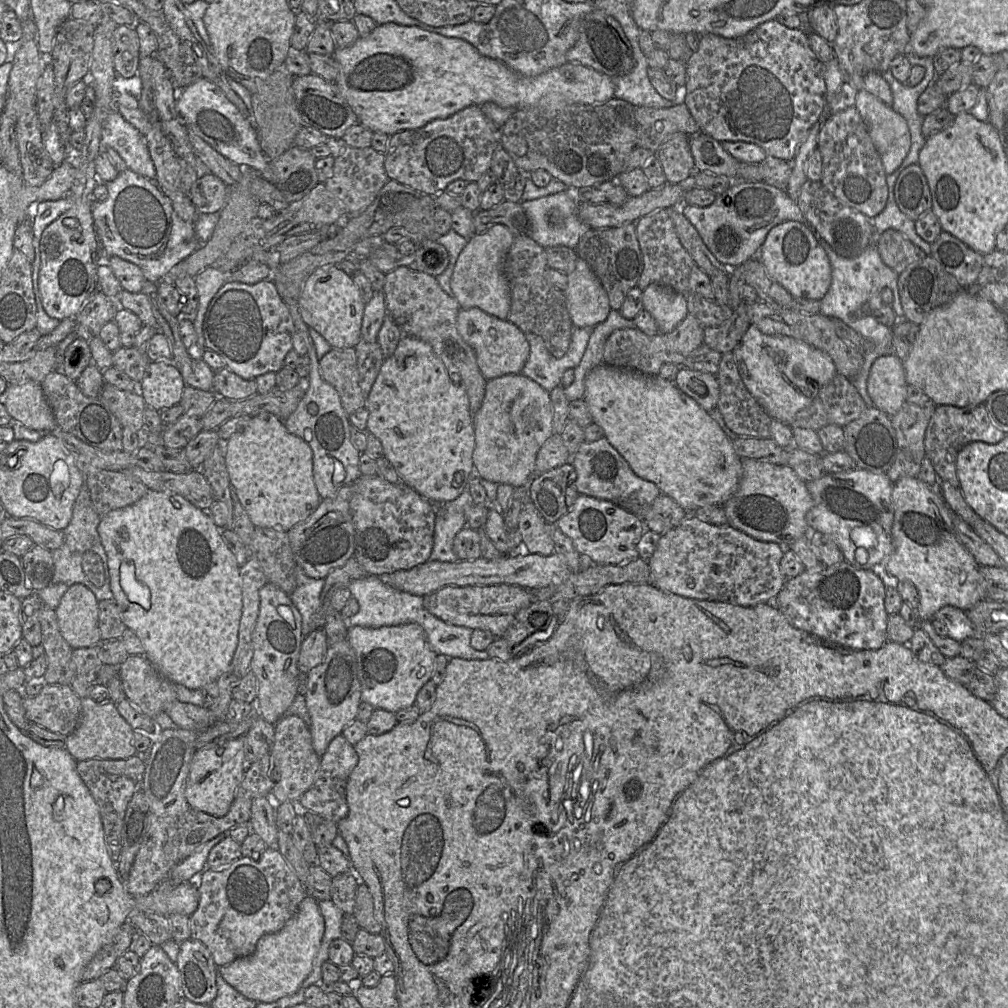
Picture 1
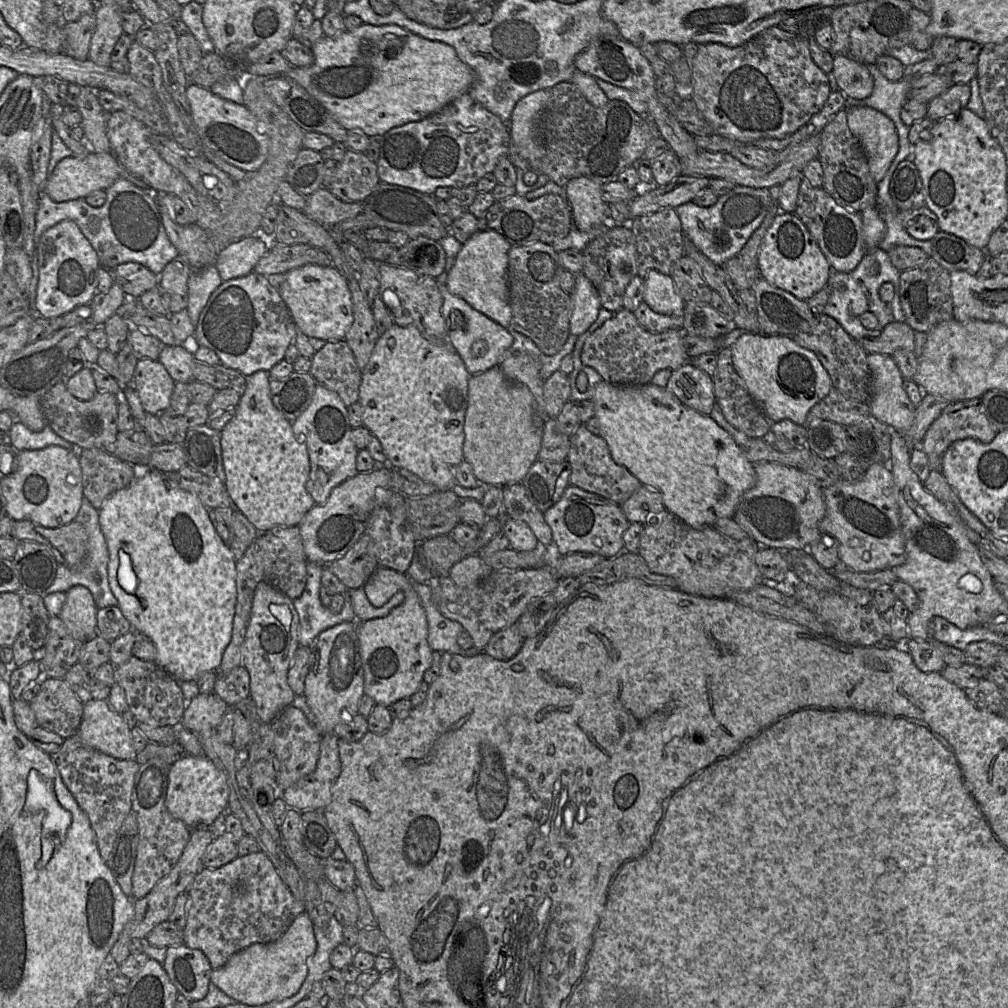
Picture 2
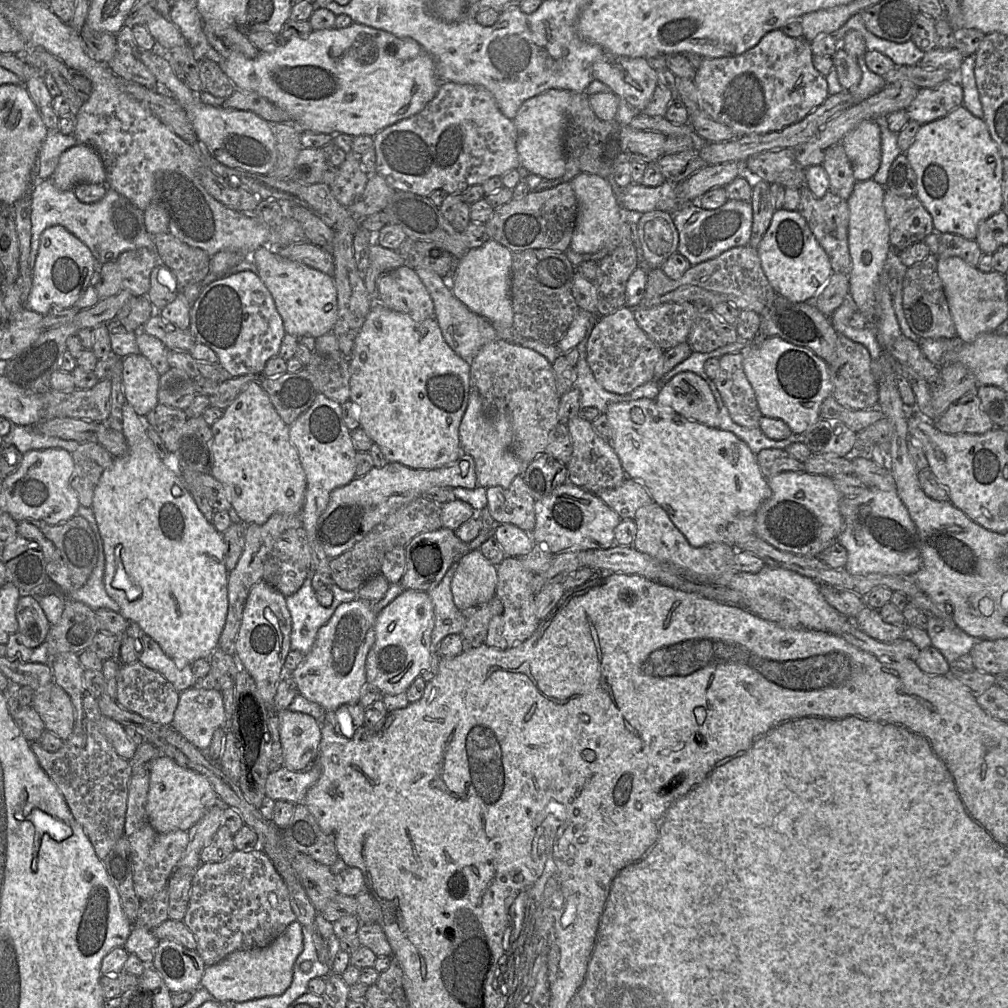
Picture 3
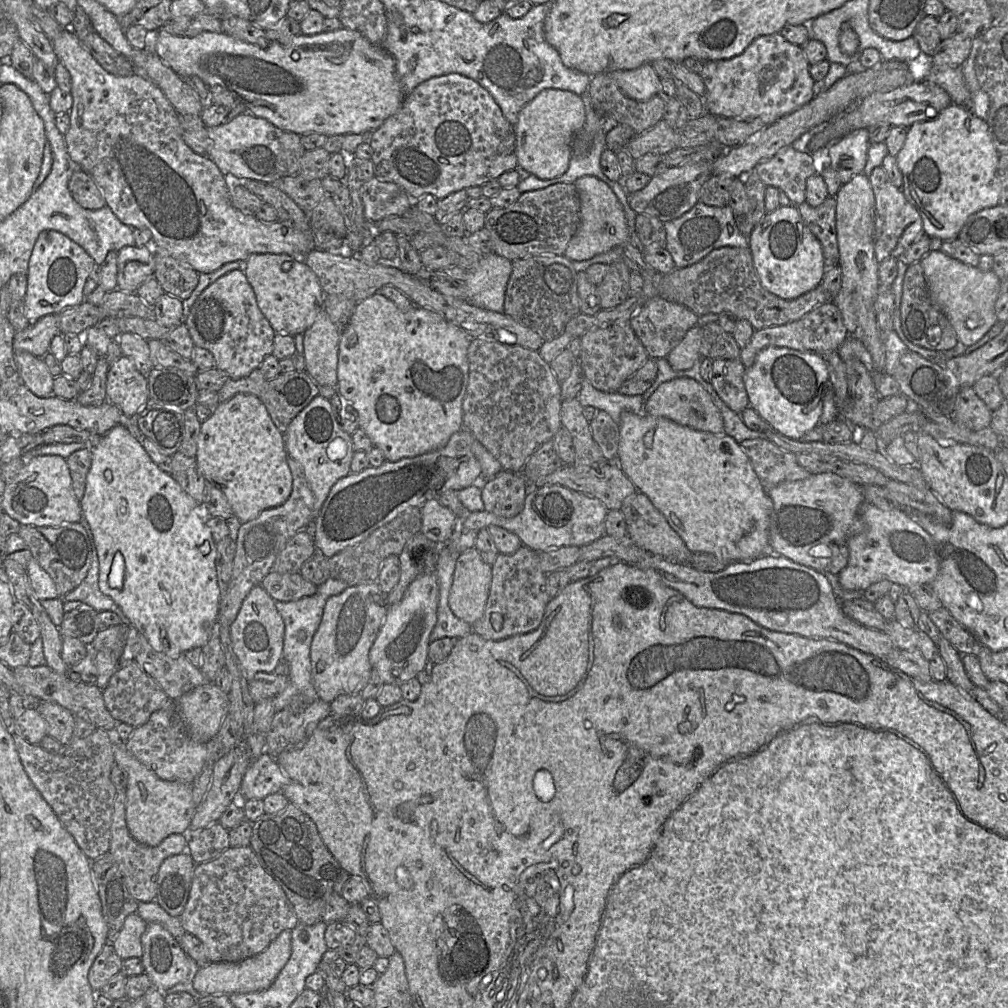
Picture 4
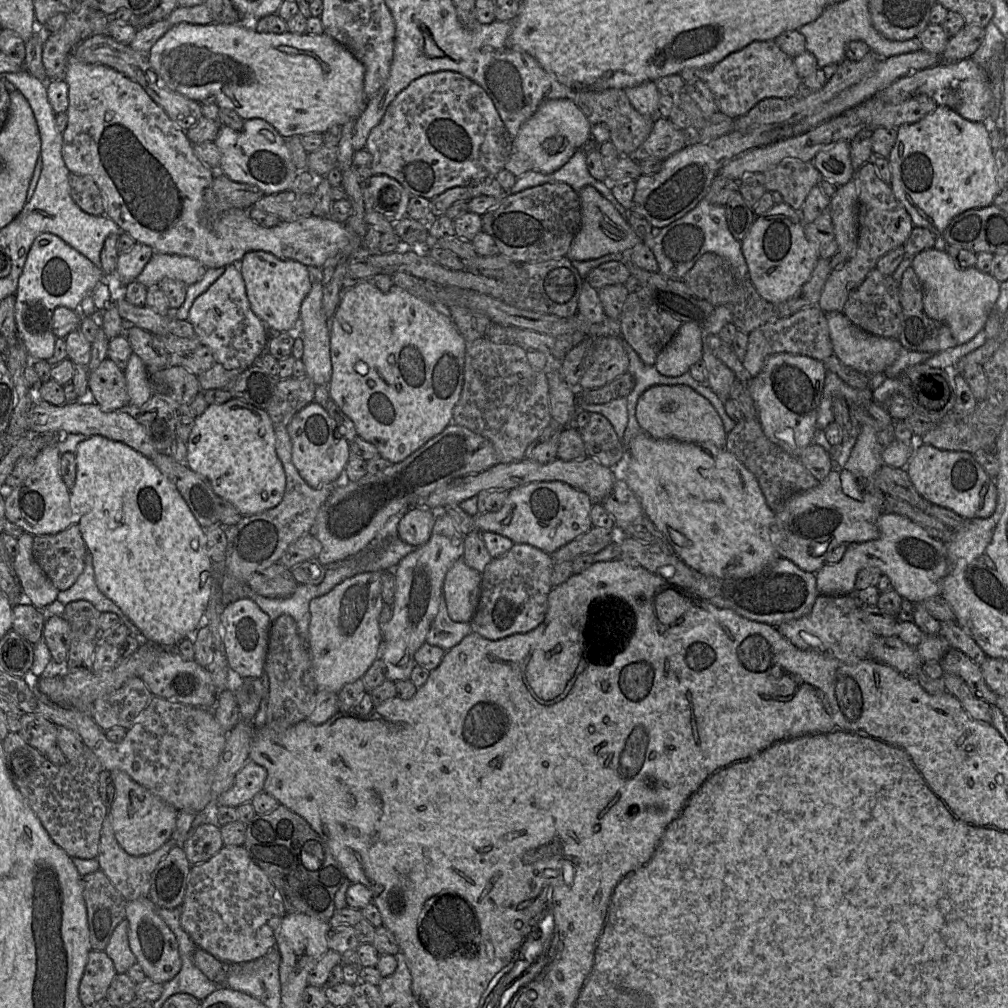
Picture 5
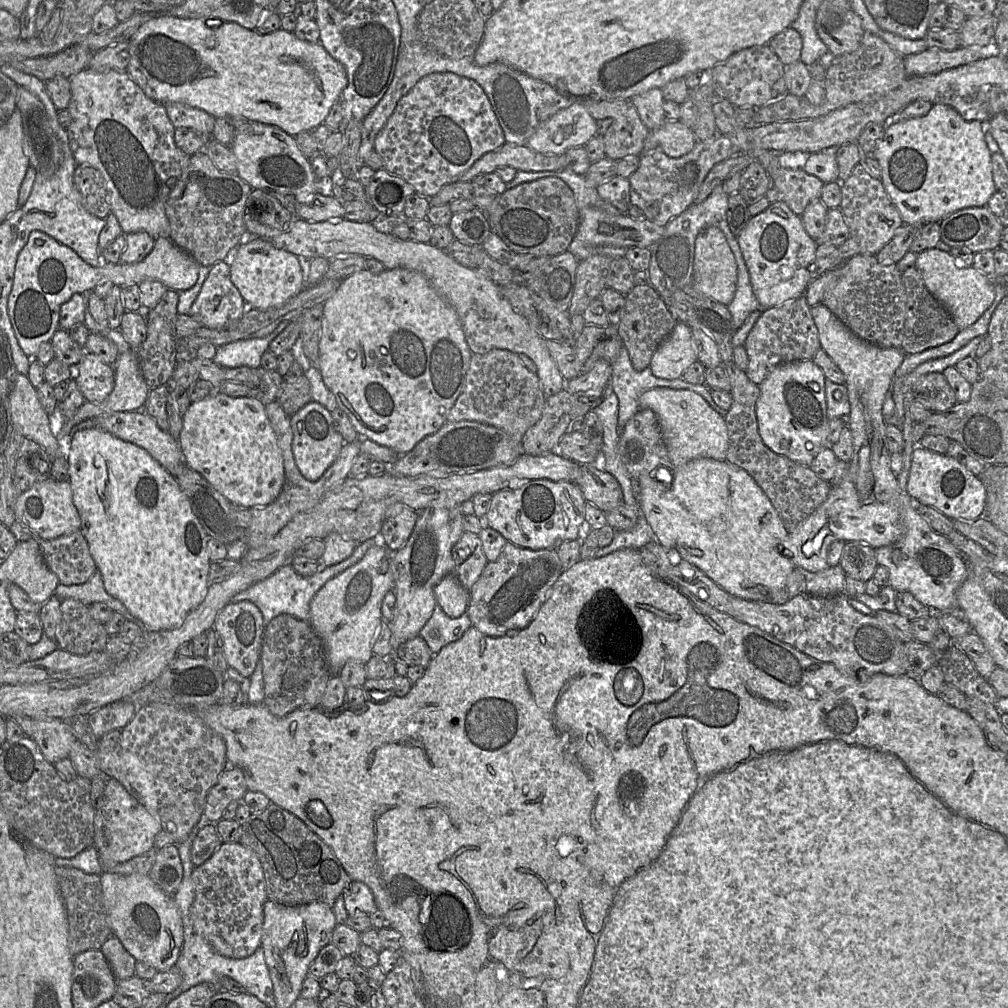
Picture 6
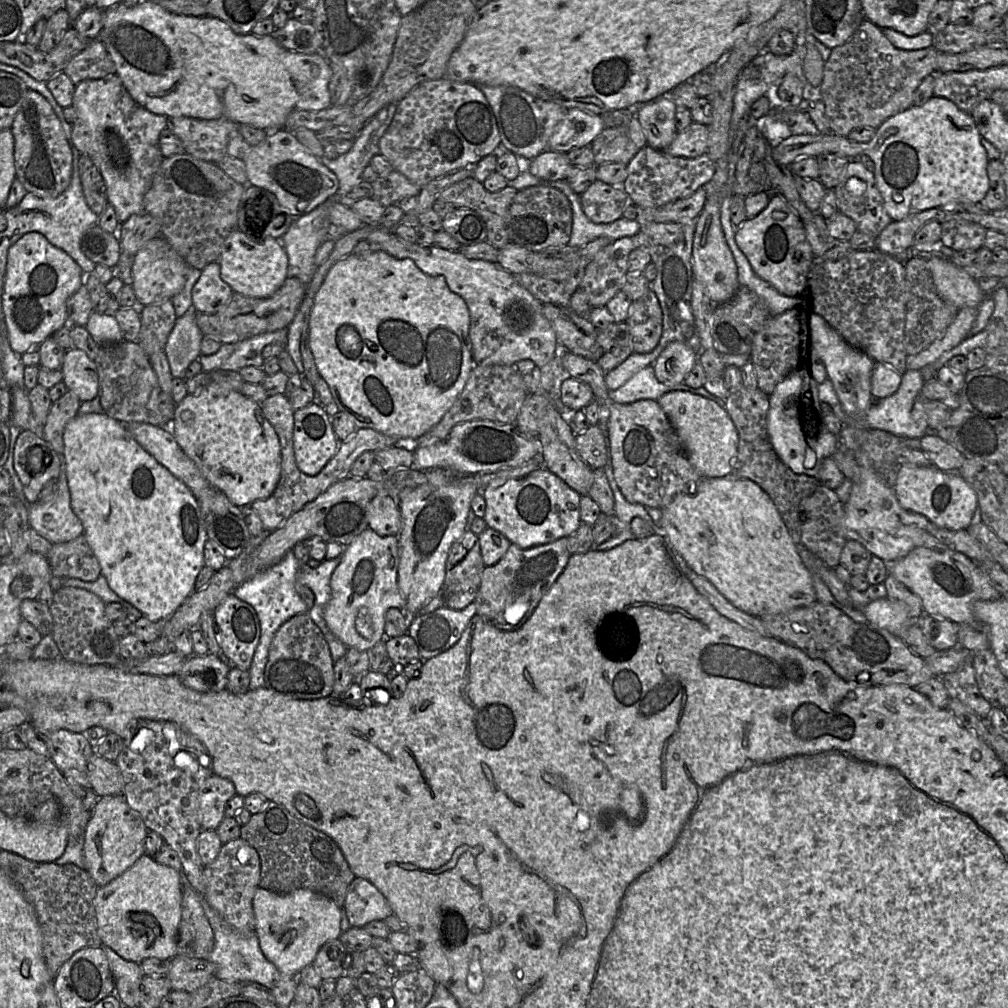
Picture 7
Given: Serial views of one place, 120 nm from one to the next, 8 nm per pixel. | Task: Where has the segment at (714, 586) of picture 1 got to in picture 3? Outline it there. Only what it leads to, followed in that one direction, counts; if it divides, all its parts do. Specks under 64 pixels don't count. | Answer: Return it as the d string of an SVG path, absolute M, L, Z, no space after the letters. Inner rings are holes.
M655 502L638 509L633 520L637 526L633 547L683 571L685 576L693 580L727 586L732 575L741 572L734 570L735 547L720 542L693 547L670 520L667 512Z

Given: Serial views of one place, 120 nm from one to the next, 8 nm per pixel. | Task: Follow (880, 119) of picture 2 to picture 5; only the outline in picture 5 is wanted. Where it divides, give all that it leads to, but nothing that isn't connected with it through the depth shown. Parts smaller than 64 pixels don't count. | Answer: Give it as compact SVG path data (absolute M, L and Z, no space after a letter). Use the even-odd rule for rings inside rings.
M841 140L820 150L812 160L824 179L841 186L853 179L856 169L852 166L849 142Z

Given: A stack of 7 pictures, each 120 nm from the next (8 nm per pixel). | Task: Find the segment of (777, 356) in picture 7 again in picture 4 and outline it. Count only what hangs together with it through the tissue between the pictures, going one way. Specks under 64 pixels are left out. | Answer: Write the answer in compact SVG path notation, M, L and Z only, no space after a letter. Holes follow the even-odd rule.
M828 301L818 305L798 320L754 330L750 341L740 353L740 359L743 365L749 368L753 365L757 354L768 347L785 347L823 355L838 350L849 335L839 308L832 301Z

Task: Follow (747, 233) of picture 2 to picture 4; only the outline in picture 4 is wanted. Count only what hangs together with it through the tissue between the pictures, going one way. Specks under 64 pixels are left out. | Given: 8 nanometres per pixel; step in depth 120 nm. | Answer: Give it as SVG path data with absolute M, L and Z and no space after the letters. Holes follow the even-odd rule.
M699 201L682 216L664 222L664 228L666 231L665 249L671 254L676 269L685 268L700 261L714 249L726 246L748 247L748 237L737 228L732 209L728 205L715 207Z

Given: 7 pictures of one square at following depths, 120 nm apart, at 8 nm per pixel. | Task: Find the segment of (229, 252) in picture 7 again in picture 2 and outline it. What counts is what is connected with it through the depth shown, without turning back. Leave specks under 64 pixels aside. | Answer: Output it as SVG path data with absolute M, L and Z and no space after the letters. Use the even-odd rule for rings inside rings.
M333 265L294 268L283 275L278 291L299 332L325 342L344 340L353 323L351 292L347 279Z

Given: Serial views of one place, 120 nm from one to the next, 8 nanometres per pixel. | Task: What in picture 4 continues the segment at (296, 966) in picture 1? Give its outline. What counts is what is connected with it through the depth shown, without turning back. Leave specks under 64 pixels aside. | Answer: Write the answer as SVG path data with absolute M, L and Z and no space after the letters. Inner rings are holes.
M291 930L282 931L264 951L239 962L212 962L200 966L194 978L194 989L201 994L225 995L268 989L291 955L291 935Z

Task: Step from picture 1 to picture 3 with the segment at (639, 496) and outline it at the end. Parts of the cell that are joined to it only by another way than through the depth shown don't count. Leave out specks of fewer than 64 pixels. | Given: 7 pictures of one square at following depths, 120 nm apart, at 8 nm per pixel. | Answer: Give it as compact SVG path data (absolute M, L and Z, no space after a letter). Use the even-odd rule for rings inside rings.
M578 415L570 419L566 426L572 442L572 455L566 465L567 481L591 493L620 486L627 475L610 444L594 431L591 422Z

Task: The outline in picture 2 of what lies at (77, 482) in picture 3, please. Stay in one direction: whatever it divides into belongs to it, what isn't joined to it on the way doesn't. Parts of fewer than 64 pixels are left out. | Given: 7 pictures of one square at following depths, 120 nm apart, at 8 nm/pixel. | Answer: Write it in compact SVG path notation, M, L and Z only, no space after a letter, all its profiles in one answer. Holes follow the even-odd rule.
M101 448L79 449L79 464L82 471L83 497L99 510L104 501L115 492L128 487L139 475L138 467L125 462Z

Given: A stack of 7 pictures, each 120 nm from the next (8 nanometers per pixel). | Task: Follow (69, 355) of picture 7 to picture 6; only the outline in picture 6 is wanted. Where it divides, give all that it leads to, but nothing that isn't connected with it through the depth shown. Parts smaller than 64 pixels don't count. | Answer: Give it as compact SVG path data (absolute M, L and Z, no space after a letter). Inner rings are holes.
M85 352L74 367L74 375L85 400L91 403L105 401L115 387L114 366L105 363L99 356Z

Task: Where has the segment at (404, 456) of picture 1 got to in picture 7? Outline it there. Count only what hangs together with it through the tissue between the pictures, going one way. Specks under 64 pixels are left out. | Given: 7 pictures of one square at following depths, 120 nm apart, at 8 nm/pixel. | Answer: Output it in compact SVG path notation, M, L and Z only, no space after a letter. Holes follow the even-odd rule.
M383 250L351 253L337 261L328 271L315 294L309 314L309 347L319 374L328 384L339 411L350 415L358 429L371 428L399 439L417 439L436 426L464 389L474 366L469 338L470 316L465 301L448 287L444 276L424 273L412 259L398 259Z

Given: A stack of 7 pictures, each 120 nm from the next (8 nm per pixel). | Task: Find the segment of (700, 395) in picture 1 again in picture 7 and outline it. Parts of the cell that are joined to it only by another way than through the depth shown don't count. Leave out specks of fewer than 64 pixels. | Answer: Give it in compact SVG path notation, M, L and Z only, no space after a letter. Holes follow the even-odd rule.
M672 391L657 399L658 405L674 427L684 453L701 477L724 477L731 471L731 459L736 456L738 435L726 410L719 404L700 395L682 391Z

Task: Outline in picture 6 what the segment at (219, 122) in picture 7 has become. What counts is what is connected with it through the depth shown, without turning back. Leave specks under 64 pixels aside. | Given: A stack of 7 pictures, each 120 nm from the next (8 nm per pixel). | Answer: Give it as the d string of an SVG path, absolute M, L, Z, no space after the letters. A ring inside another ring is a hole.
M166 102L163 105L175 128L192 128L212 135L216 119L213 115L181 102Z

